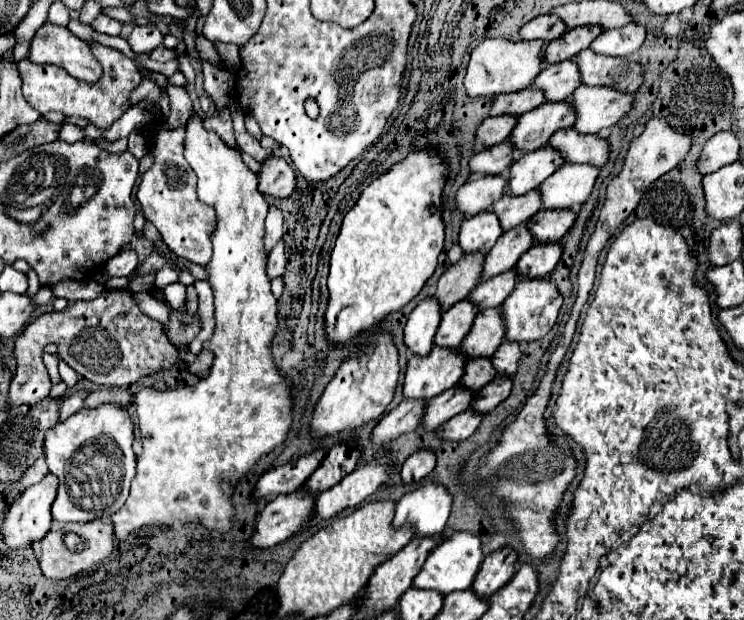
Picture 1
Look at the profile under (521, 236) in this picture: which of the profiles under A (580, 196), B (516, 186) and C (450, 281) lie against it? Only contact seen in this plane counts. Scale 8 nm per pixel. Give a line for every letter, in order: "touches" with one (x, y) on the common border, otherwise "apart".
A: apart
B: apart
C: touches (481, 269)

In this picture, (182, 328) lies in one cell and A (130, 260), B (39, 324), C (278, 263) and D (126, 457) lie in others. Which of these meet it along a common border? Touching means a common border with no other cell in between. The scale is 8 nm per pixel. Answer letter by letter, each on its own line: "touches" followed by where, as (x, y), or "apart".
A: apart
B: touches (168, 338)
C: apart
D: apart

